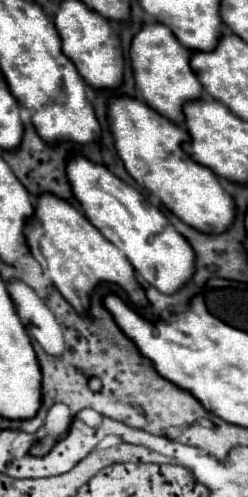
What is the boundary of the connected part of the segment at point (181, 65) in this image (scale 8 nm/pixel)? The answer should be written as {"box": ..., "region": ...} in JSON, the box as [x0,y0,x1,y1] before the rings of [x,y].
{"box":[129,22,203,122],"region":[[[159,22],[143,24],[143,28],[133,36],[131,48],[129,48],[136,97],[173,122],[181,122],[183,120],[183,112],[181,112],[183,104],[187,100],[199,98],[203,92],[197,76],[193,74],[193,70],[189,66],[189,56],[191,56],[191,52],[177,42],[177,38],[169,30],[169,26],[159,24]]]}

